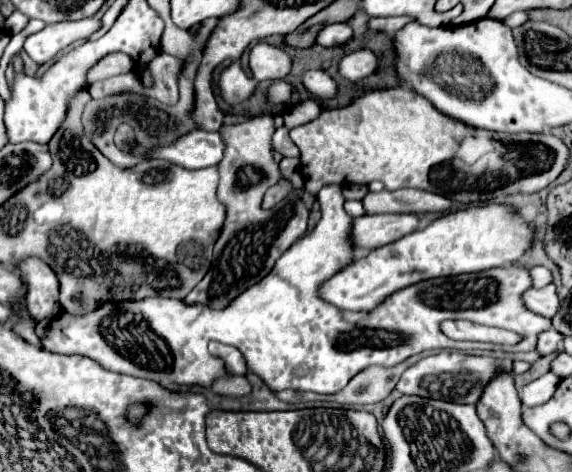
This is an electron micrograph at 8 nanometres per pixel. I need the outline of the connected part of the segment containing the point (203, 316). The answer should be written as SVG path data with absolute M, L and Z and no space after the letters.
M331 184L326 186L326 190L320 190L318 201L315 201L311 208L311 211L322 212L322 218L316 224L316 228L310 234L304 234L298 242L294 242L288 248L288 252L282 258L278 258L274 270L268 276L264 276L258 284L250 286L246 292L236 296L222 310L210 308L206 304L186 304L184 300L164 298L164 296L150 296L144 300L128 300L128 302L106 300L106 302L100 302L92 312L82 316L62 312L62 320L60 320L60 314L56 314L50 320L48 330L40 338L40 342L50 352L90 356L98 360L106 370L112 370L112 372L122 372L122 374L154 380L160 384L176 382L176 384L210 386L218 376L226 374L222 360L208 354L208 342L218 340L222 344L236 346L244 354L248 368L258 378L262 378L262 382L270 390L276 390L276 392L298 390L298 392L316 392L316 394L340 392L352 376L366 370L368 366L396 366L406 358L420 354L424 350L498 348L498 346L480 346L476 342L450 340L440 330L440 322L448 318L464 318L476 324L506 328L520 334L522 340L514 346L514 350L504 350L504 352L530 352L536 348L536 336L550 328L550 320L524 308L520 296L526 288L532 286L532 280L528 276L528 270L520 266L492 268L476 274L450 276L446 280L428 280L426 284L416 284L414 288L406 288L390 296L390 300L386 300L386 304L380 304L374 312L346 312L346 310L338 310L332 304L326 304L318 296L318 286L354 258L354 248L348 242L348 230L350 230L352 218L344 212L344 206L342 206L344 198L362 200L367 193L368 186L361 184L343 189L341 186Z

